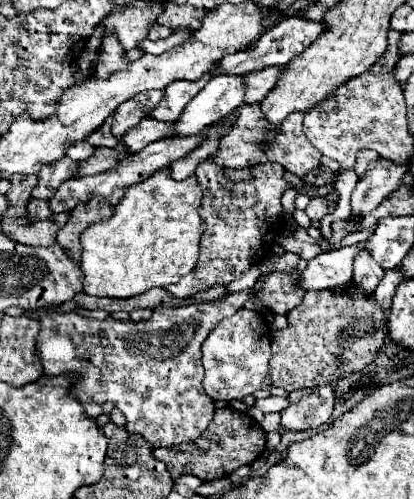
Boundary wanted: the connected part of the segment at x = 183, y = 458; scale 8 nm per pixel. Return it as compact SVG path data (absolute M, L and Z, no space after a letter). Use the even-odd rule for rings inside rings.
M223 407L215 411L209 427L195 441L177 445L177 449L159 447L155 449L155 457L167 465L167 471L171 473L173 479L189 473L199 477L201 481L213 481L219 477L227 477L241 465L253 463L255 459L261 457L263 451L265 451L265 431L261 429L261 425L257 425L257 421L253 421L243 411Z

